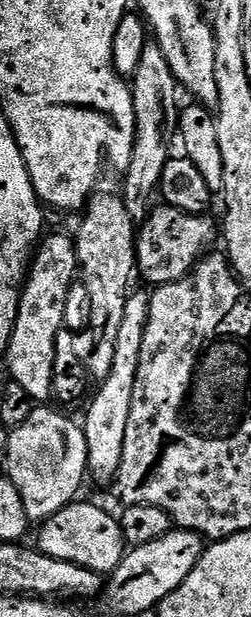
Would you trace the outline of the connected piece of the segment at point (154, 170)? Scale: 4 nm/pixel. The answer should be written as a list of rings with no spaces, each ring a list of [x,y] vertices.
[[[153,40],[146,41],[129,88],[129,106],[136,118],[136,138],[131,164],[124,171],[125,182],[121,188],[122,202],[137,226],[144,224],[150,215],[153,194],[155,198],[163,168],[171,157],[171,144],[176,141],[180,129],[181,103],[179,104],[177,92],[179,93],[179,85],[161,48]]]

